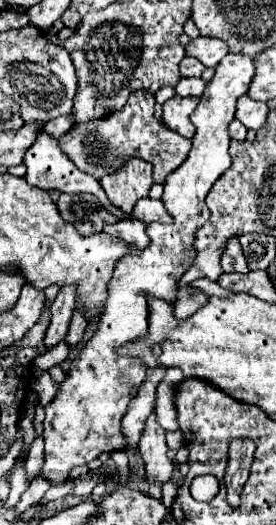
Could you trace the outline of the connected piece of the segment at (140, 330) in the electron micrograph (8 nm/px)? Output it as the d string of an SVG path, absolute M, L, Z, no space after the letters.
M229 53L215 67L213 79L207 83L197 109L191 113L191 123L197 127L191 153L187 161L169 173L163 183L165 191L161 201L171 213L173 223L147 225L149 245L145 249L135 249L135 245L131 245L131 253L117 261L107 287L109 295L103 303L97 329L93 337L83 345L79 355L69 361L65 381L59 385L55 399L45 407L45 465L41 475L45 475L55 485L65 483L73 467L85 465L97 459L101 453L111 453L125 447L119 423L131 397L137 395L147 367L139 357L119 355L117 349L125 343L147 337L149 305L145 295L153 295L169 303L177 301L179 279L191 267L195 231L209 219L205 195L209 193L211 185L231 167L227 125L235 117L237 99L247 93L253 73L255 59L245 57L245 53Z

